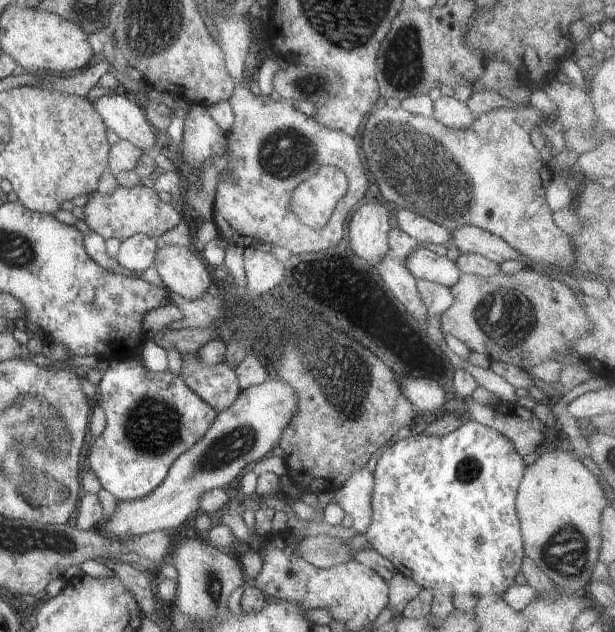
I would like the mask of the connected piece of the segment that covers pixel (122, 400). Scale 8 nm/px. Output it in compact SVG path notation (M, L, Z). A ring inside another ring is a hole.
M111 359L109 364L96 386L106 426L90 450L90 470L118 501L140 500L164 482L174 460L206 434L219 412L192 392L181 375L152 372L134 359Z

